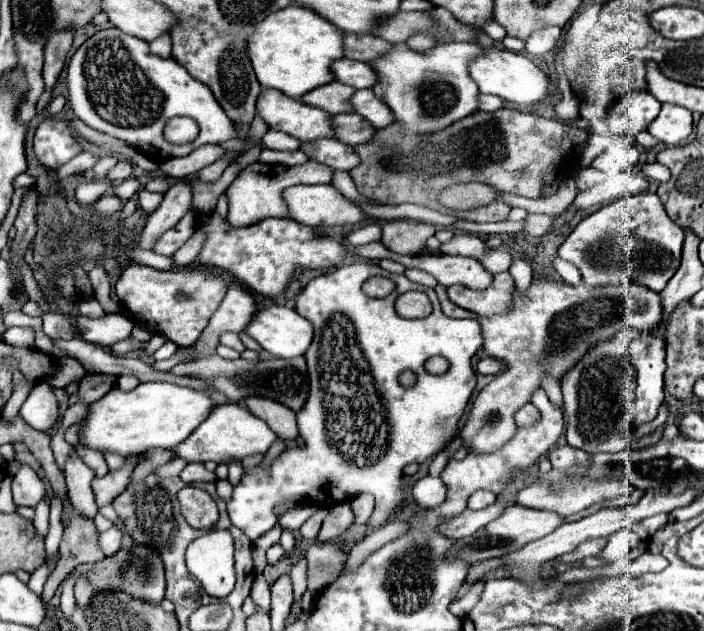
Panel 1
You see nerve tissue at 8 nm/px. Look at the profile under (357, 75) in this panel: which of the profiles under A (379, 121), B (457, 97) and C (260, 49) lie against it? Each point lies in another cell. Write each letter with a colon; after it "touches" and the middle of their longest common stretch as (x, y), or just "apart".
A: touches (363, 88)
B: touches (375, 72)
C: touches (332, 64)

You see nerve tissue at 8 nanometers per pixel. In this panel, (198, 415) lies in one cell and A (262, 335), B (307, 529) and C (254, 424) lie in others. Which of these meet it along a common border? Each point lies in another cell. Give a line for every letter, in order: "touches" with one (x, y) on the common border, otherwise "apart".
A: apart
B: apart
C: touches (196, 428)

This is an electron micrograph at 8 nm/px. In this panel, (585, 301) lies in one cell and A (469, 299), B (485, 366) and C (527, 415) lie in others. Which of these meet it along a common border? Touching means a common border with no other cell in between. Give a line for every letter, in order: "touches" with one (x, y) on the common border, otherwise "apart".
A: touches (504, 312)
B: touches (499, 360)
C: touches (517, 411)

